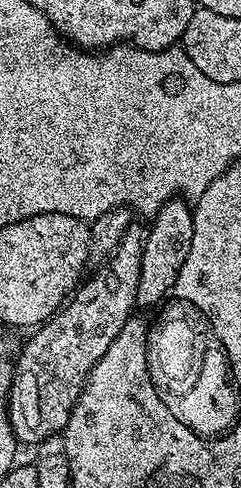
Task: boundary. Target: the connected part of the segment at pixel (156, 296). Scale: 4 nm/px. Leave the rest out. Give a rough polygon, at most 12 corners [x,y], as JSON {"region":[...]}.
{"region":[[170,198],[146,227],[135,300],[171,293],[193,244],[193,210]]}

